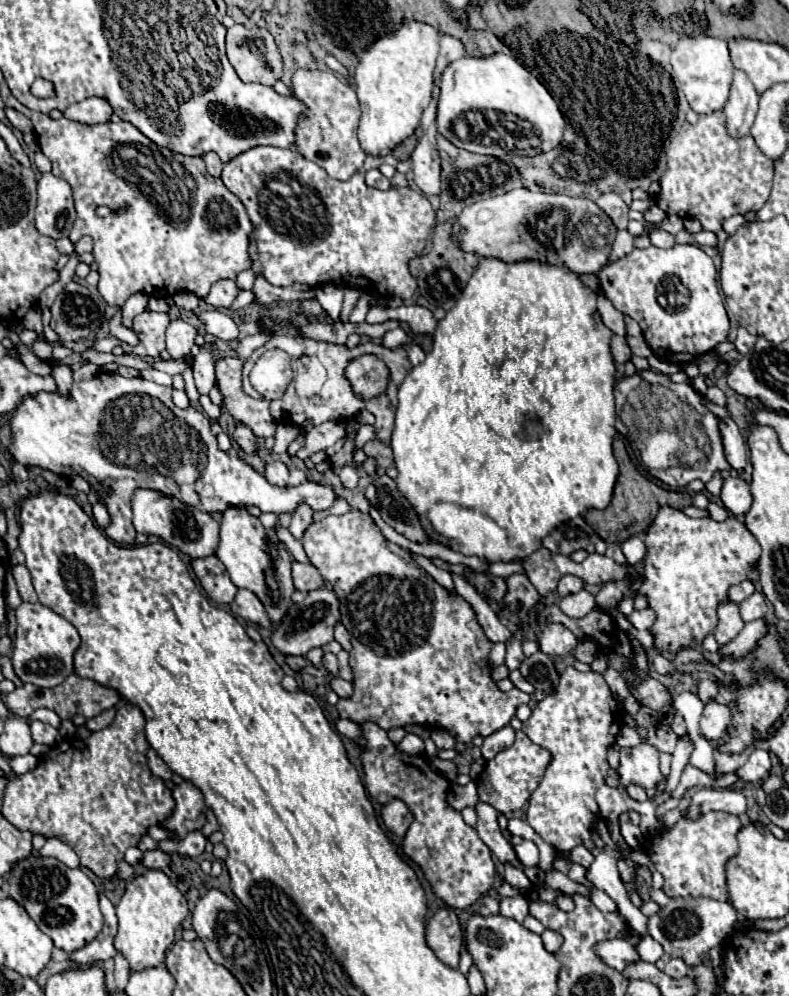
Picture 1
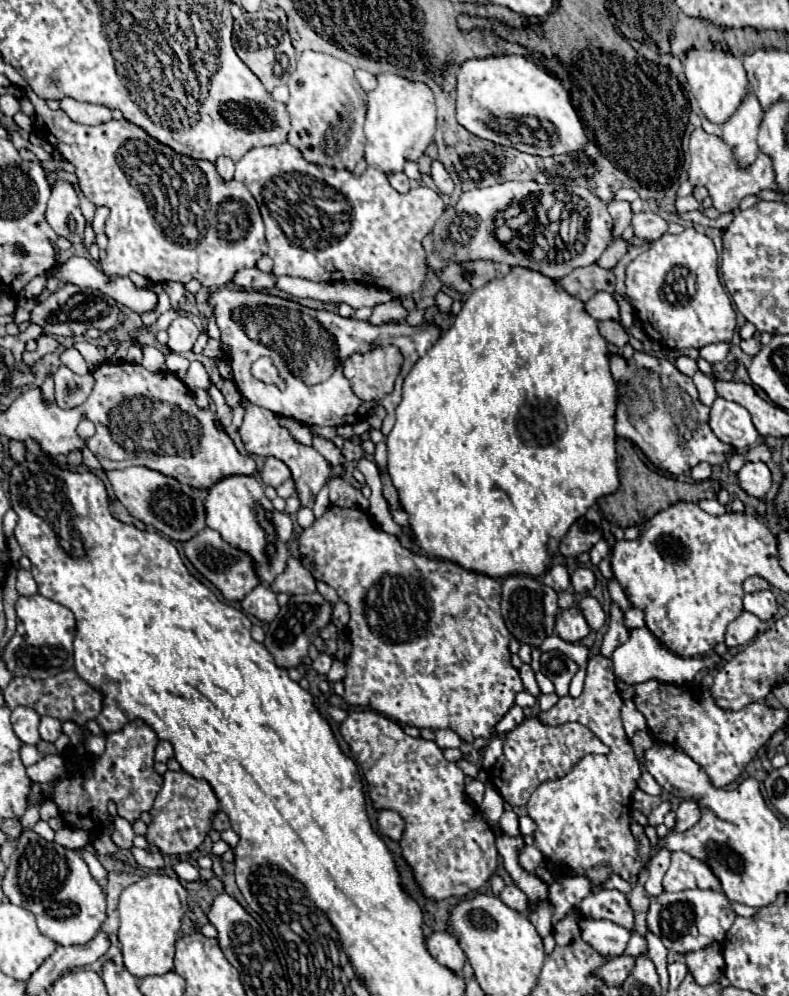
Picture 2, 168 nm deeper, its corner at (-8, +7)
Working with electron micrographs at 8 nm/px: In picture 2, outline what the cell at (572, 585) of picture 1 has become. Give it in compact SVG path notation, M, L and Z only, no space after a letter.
M578 567L574 573L572 573L572 587L576 593L588 593L594 589L596 585L596 577L592 573L592 569L588 567Z

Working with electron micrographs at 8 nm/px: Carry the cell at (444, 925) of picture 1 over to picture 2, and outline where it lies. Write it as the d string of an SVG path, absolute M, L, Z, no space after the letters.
M432 933L426 939L426 947L430 955L444 967L448 967L454 973L460 973L466 961L464 951L460 949L456 937L452 933Z

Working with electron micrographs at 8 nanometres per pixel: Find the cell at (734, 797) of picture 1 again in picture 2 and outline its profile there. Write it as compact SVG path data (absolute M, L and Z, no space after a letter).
M682 801L676 809L676 825L672 831L680 833L694 827L700 821L700 807L696 801Z

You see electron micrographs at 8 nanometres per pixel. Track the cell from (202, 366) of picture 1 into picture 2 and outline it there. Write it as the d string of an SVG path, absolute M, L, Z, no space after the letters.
M214 385L208 389L208 393L210 393L210 397L212 397L214 405L216 405L216 419L218 419L218 425L220 425L222 429L228 427L228 425L232 423L232 409L226 405L224 395L222 395Z

